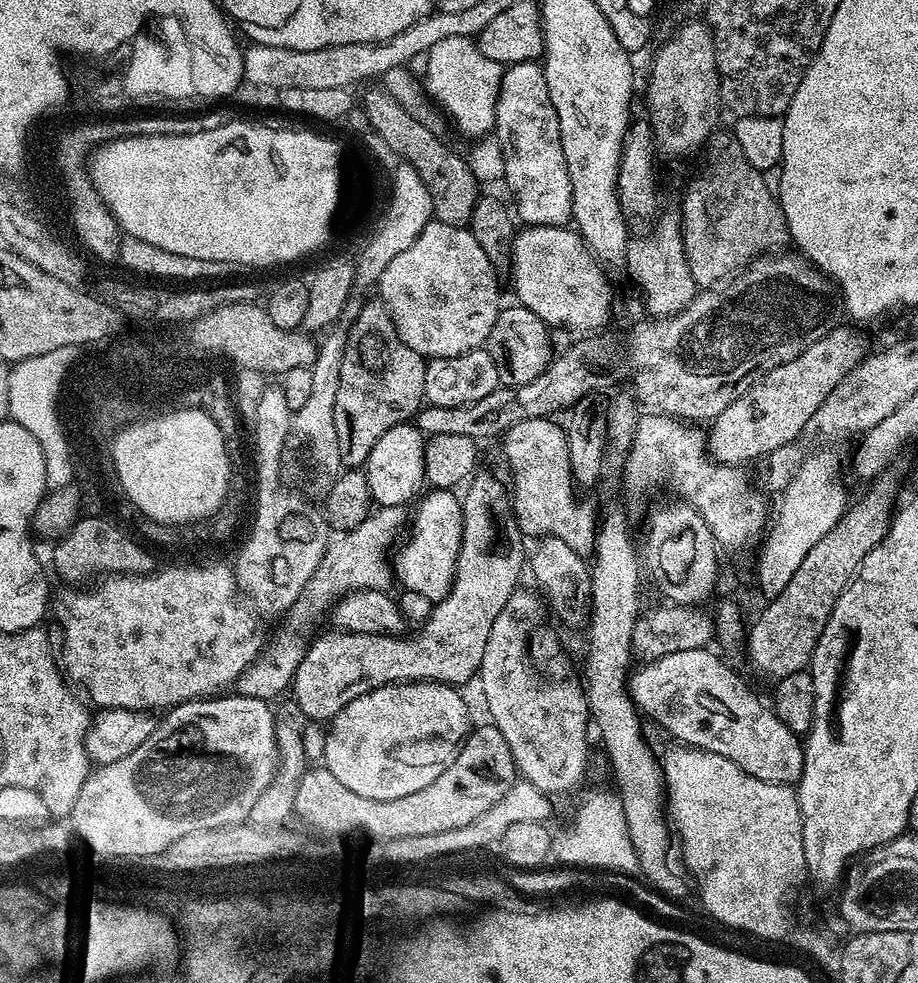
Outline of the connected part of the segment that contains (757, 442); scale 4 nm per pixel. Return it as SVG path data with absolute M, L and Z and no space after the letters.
M833 327L818 342L806 346L798 358L790 358L782 366L760 377L752 389L742 394L707 429L708 455L719 464L742 466L746 460L766 458L778 446L797 443L811 425L814 410L842 382L850 370L859 366L866 355L864 340L852 328Z

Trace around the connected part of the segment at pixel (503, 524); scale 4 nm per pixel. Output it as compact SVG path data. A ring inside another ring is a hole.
M477 471L467 483L468 493L463 493L464 525L462 526L462 542L458 550L456 576L452 579L452 588L446 598L435 601L430 618L413 636L401 634L389 636L382 632L374 634L358 634L343 630L331 630L308 645L308 652L296 671L291 682L291 695L296 695L296 704L312 720L331 721L332 717L354 698L366 694L375 688L387 684L402 684L413 680L434 680L437 684L461 686L468 679L475 677L480 671L482 654L486 654L486 641L490 639L490 630L494 630L494 622L506 605L507 599L517 590L521 583L520 571L526 568L526 548L520 526L516 522L516 514L512 511L510 488L496 476L488 472Z

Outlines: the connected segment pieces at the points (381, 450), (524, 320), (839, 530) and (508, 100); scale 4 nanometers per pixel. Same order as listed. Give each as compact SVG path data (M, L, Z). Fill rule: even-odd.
M412 422L396 424L370 450L368 460L362 469L369 483L373 501L382 508L398 508L407 505L407 500L415 501L421 491L420 483L425 483L424 448L426 436Z
M519 306L511 307L501 307L496 315L494 326L487 336L485 348L493 358L495 368L498 369L501 385L506 388L517 388L534 382L534 378L538 378L552 363L553 333L548 325L542 322L542 318L538 318L538 314Z
M891 471L884 472L867 485L860 501L849 503L844 517L826 534L826 538L814 545L814 550L802 558L802 566L794 570L794 578L786 582L786 590L767 601L756 621L751 621L746 632L748 660L764 676L778 681L786 674L805 671L809 667L812 652L822 638L826 622L838 602L838 598L854 579L860 563L882 542L892 522L894 507L892 495L896 492L896 480Z
M526 60L521 64L510 64L504 69L504 76L500 79L500 93L497 96L496 120L494 127L494 139L500 148L504 159L503 183L508 184L512 191L511 203L514 205L514 212L517 217L524 219L525 225L529 224L559 224L567 225L572 220L572 191L570 190L570 174L566 170L566 154L562 154L562 142L560 141L560 127L558 126L558 114L554 110L554 102L550 102L550 90L546 86L544 69L535 60Z

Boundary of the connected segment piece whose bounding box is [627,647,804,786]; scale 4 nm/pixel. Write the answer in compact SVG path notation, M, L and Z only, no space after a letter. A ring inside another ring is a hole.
M711 647L678 650L678 654L666 654L657 660L641 663L641 668L629 675L627 687L637 709L654 723L664 723L665 730L676 739L673 741L681 745L722 754L722 758L730 758L730 762L762 782L795 785L804 769L801 737L792 732L786 722L778 719L767 703L762 704L748 689L747 682L730 665L723 664L712 651Z

